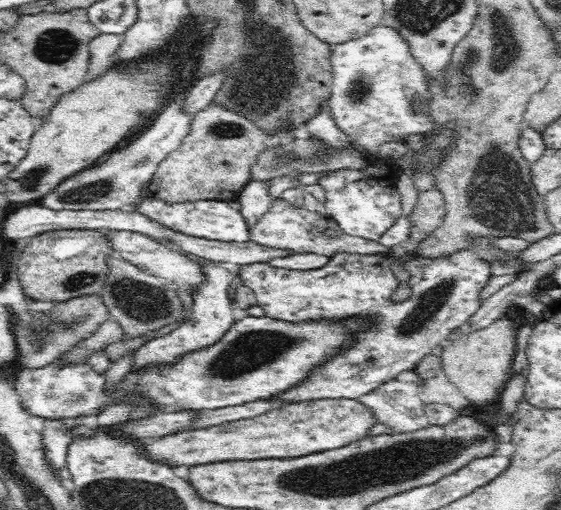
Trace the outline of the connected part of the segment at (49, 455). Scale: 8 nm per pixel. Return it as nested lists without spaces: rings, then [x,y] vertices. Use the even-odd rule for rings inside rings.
[[[86,418],[43,421],[40,431],[43,436],[45,455],[47,461],[53,466],[56,472],[67,464],[67,450],[69,444],[73,441],[70,433],[68,433],[72,432],[72,429],[68,428],[83,424],[85,421],[87,421]]]

